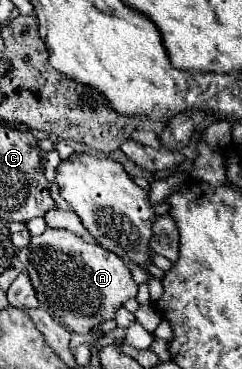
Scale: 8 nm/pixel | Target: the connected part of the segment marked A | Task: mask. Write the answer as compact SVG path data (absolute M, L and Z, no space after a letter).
M45 229L45 233L31 237L31 243L23 247L17 253L17 257L25 265L31 277L41 307L49 309L53 317L57 317L69 331L75 333L89 333L93 327L101 325L103 321L113 319L117 307L121 307L123 301L137 295L137 283L131 279L131 271L127 269L121 257L99 247L97 243L85 243L81 237L65 229Z

